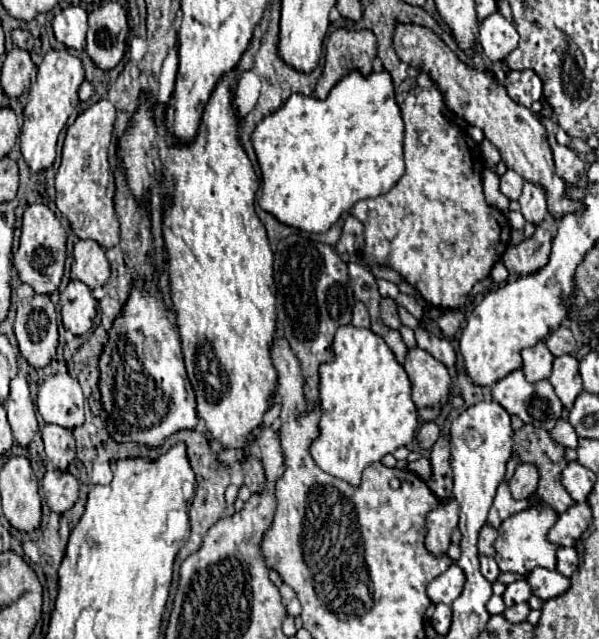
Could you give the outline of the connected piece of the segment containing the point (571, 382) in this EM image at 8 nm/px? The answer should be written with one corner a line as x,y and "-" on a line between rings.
565,354
565,356
555,358
549,382
553,384
563,406
571,408
575,398
583,392
583,382
579,376
579,360
573,354

